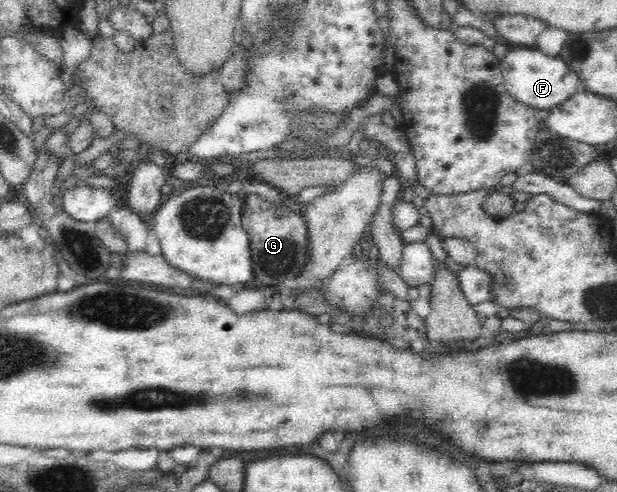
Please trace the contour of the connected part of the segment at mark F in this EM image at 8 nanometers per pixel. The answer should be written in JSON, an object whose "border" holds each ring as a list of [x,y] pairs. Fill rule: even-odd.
{"border":[[[518,46],[516,49],[507,51],[505,57],[500,60],[500,64],[509,95],[529,109],[549,111],[560,106],[582,89],[579,76],[560,55],[550,56],[536,47]]]}

